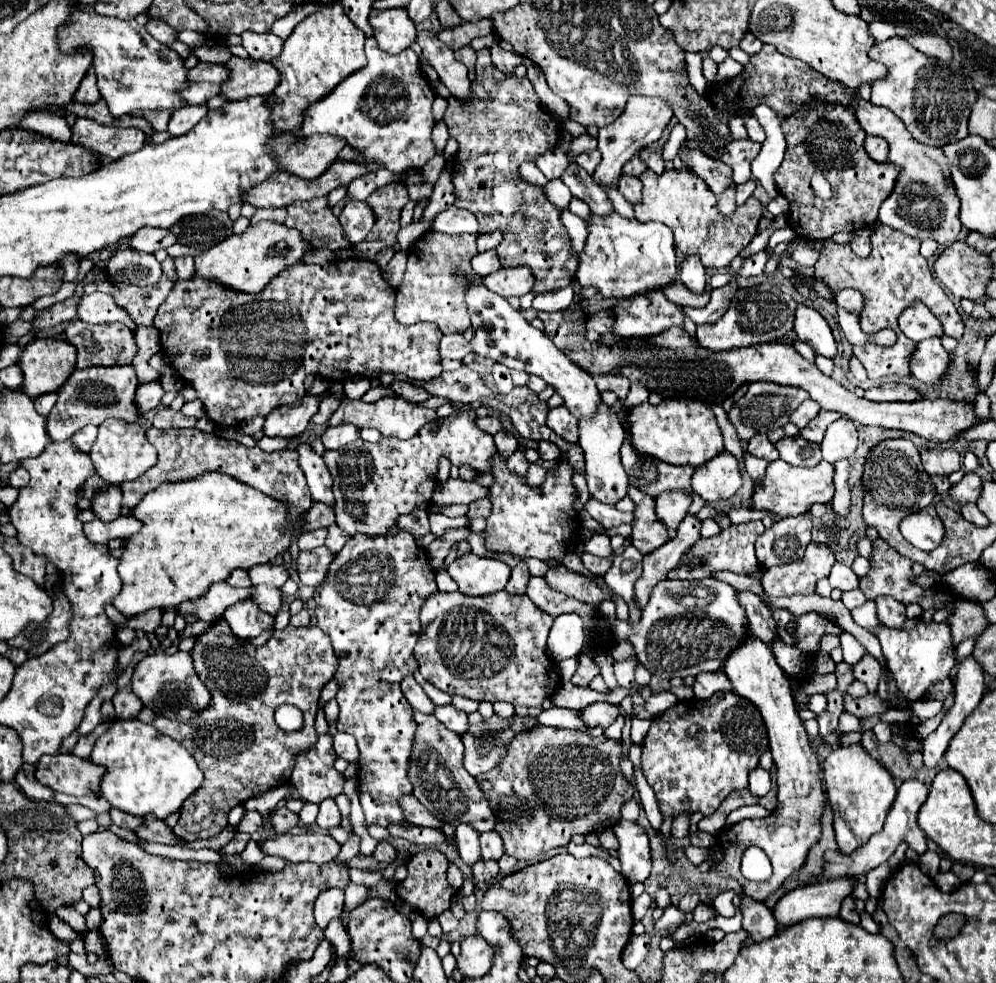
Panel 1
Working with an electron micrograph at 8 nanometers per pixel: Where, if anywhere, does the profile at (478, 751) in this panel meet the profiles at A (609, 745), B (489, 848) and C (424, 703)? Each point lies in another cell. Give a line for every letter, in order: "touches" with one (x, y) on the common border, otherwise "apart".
A: touches (507, 750)
B: apart
C: apart

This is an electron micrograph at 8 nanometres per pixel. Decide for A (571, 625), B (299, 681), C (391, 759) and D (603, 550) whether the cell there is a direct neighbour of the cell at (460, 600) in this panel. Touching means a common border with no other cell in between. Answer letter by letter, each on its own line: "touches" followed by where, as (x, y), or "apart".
A: touches (546, 643)
B: apart
C: touches (420, 630)
D: apart

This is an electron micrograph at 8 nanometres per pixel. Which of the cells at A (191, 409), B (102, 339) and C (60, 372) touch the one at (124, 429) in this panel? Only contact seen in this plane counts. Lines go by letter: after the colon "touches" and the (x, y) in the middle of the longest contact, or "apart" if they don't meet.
A: apart
B: apart
C: apart

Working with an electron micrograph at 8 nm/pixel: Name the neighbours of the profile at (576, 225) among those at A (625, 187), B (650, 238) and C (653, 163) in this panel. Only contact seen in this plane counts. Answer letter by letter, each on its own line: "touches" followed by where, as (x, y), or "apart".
A: apart
B: touches (586, 238)
C: apart

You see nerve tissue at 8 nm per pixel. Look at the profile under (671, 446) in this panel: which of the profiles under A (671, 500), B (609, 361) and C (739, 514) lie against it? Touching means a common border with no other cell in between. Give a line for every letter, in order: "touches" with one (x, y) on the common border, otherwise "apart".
A: apart
B: touches (688, 399)
C: apart

